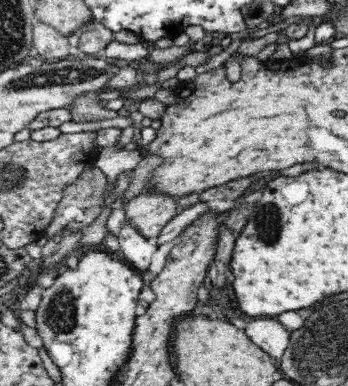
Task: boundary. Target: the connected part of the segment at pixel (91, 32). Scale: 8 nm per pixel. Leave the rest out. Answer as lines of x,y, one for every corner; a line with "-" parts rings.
93,19
85,22
68,36
71,47
84,53
99,53
110,41
114,40
114,33
99,21

